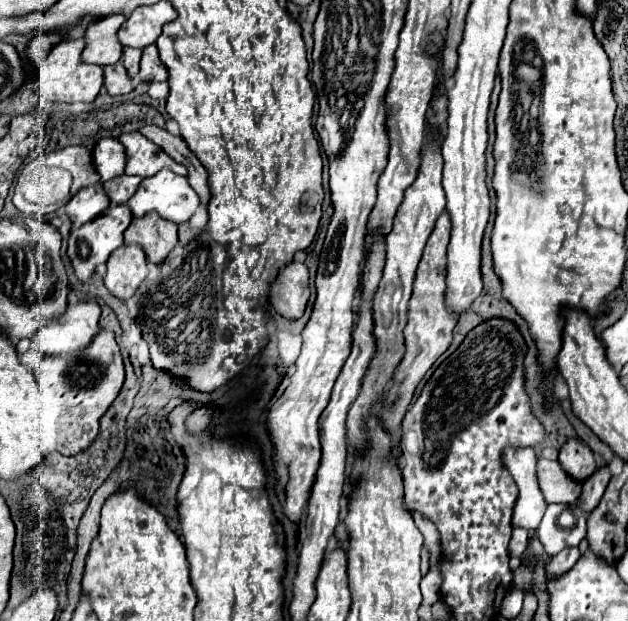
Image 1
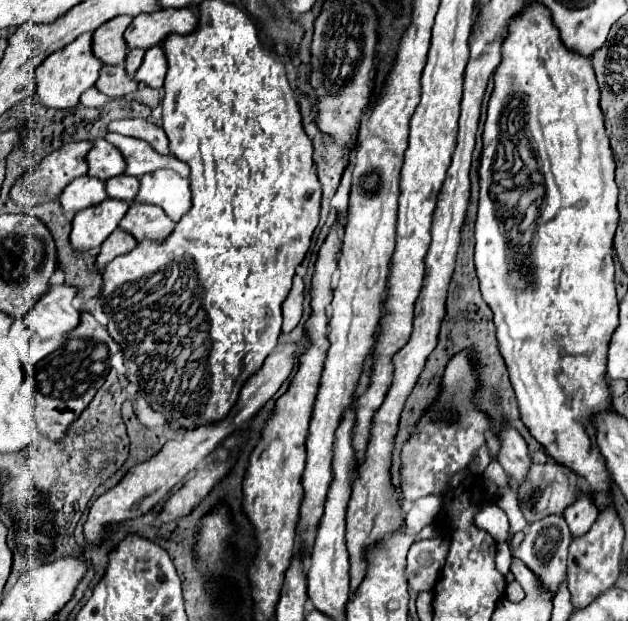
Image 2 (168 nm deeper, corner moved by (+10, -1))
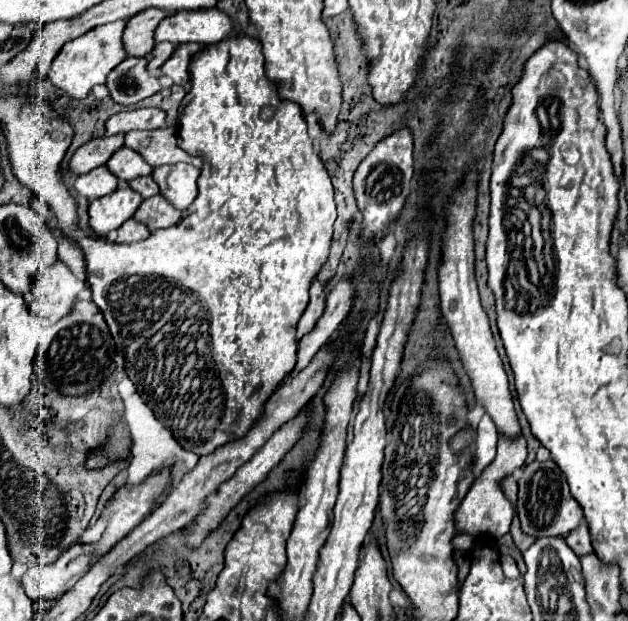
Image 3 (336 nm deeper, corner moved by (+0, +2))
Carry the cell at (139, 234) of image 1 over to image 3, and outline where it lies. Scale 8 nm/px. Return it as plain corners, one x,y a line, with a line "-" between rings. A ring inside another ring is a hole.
160,194
158,196
152,196
152,198
146,198
140,208
136,210
134,218
142,224
148,226
150,232
156,232
160,228
170,228
174,226
180,218
182,218
182,212
178,208
174,208
166,198
162,198

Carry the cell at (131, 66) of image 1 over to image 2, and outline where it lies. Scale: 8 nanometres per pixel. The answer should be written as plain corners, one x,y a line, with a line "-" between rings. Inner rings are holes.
130,49
128,51
128,55
126,55
126,71
128,71
130,77
134,77
136,69
142,63
142,57
144,57
144,51
142,49

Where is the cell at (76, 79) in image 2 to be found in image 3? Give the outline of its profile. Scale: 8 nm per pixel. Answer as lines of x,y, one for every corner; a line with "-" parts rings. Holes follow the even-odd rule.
116,20
110,24
96,26
94,30
88,30
80,38
74,38
66,46
62,46
48,72
48,78
54,82
54,86
64,90
72,98
84,98
92,90
92,86
104,84
110,70
116,68
128,56
122,44
122,32
126,28
126,22
128,20

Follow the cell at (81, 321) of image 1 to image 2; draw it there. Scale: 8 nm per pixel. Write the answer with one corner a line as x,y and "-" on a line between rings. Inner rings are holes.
50,285
48,295
32,305
26,315
26,325
40,337
52,339
70,333
80,325
80,311
72,305
76,289
70,285

